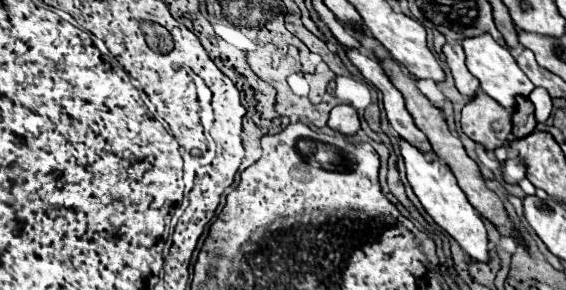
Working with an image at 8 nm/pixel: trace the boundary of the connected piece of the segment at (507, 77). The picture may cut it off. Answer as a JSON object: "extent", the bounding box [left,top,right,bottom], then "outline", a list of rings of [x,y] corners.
{"extent":[461,33,533,109],"outline":[[[481,33],[479,37],[467,37],[461,41],[461,45],[463,45],[463,51],[467,55],[467,69],[479,79],[481,89],[489,97],[499,101],[503,107],[513,109],[515,107],[515,95],[527,97],[533,91],[531,81],[527,79],[527,75],[521,73],[517,61],[509,53],[509,49],[503,49],[489,33]]]}

